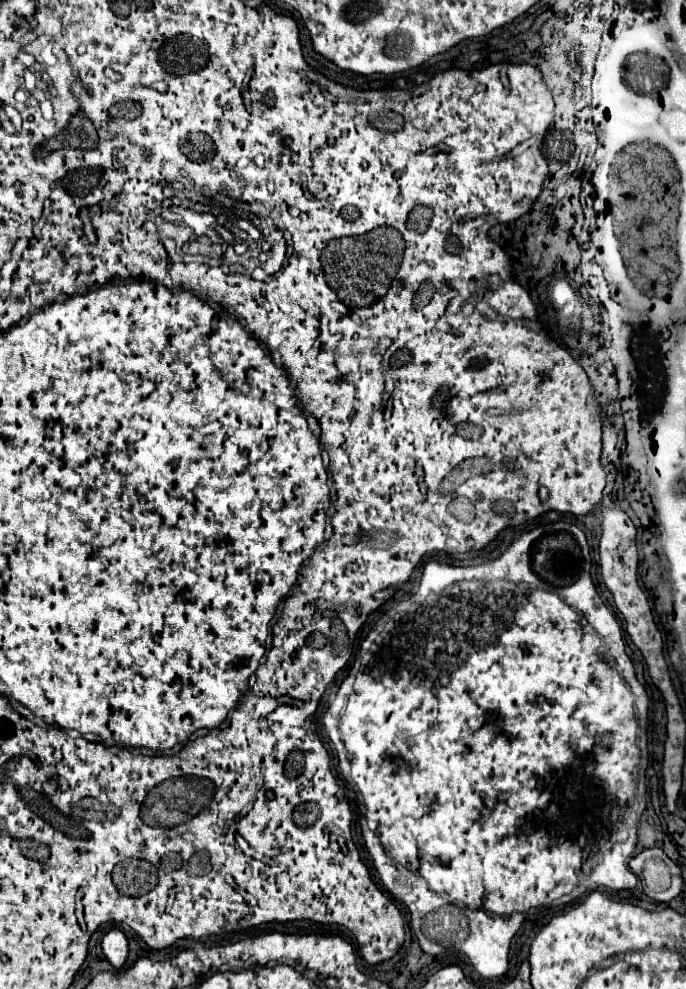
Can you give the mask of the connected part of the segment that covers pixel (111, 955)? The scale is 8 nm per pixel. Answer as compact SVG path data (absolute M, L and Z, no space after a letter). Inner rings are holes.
M111 930L109 934L105 934L101 946L103 946L103 954L111 962L111 966L115 970L121 970L121 966L127 960L127 938L125 938L125 934L121 930Z

